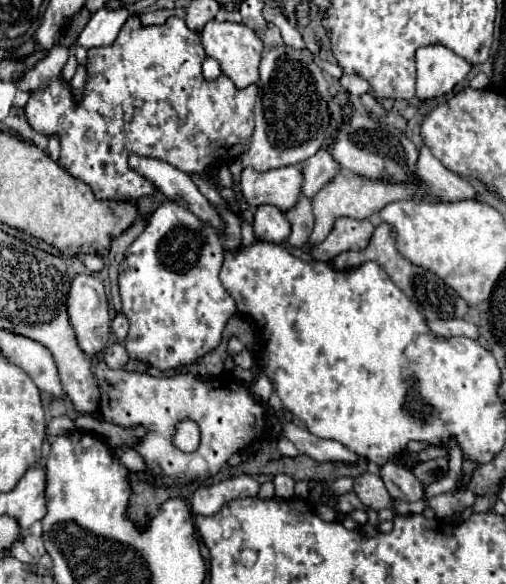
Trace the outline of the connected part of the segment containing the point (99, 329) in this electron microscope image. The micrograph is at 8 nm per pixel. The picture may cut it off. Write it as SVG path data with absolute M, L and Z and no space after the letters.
M96 275L74 277L72 287L70 287L70 295L68 295L68 315L70 315L72 327L76 331L76 339L78 339L80 349L86 355L98 355L108 343L110 313L108 313L108 299L106 299L104 285Z

